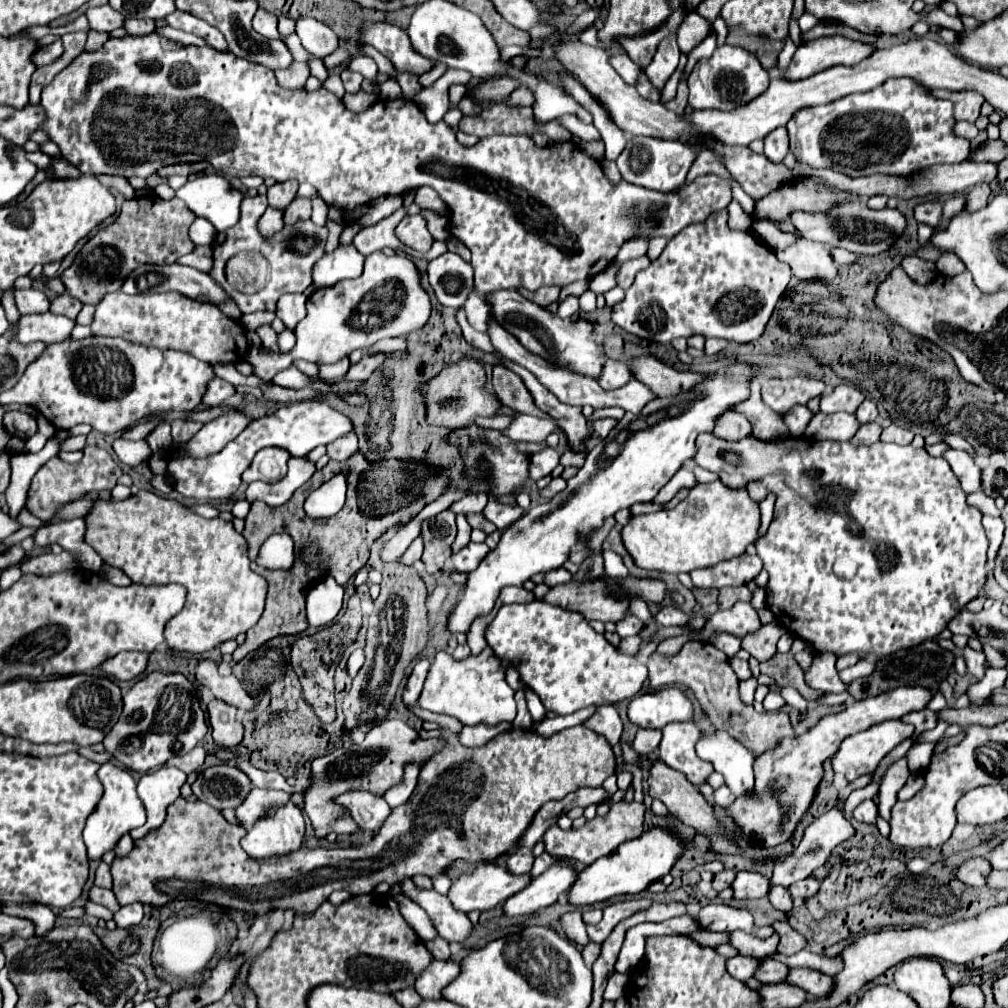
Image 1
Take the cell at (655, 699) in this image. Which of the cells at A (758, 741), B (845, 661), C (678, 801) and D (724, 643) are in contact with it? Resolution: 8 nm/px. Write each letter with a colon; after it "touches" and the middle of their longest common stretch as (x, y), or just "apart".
A: touches (663, 687)
B: apart
C: apart
D: apart

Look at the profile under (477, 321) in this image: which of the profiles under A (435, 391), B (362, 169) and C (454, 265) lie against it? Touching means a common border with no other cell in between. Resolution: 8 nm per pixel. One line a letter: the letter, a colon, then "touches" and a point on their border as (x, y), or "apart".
A: apart
B: touches (478, 293)
C: touches (466, 298)

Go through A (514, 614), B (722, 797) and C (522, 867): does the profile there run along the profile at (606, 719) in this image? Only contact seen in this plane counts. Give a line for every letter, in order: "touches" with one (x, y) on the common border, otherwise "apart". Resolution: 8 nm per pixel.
A: touches (605, 704)
B: apart
C: apart

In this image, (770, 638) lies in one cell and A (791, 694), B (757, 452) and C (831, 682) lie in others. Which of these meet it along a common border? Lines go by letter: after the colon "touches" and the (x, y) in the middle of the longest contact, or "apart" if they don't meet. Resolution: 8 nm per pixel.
A: apart
B: touches (781, 624)
C: apart

